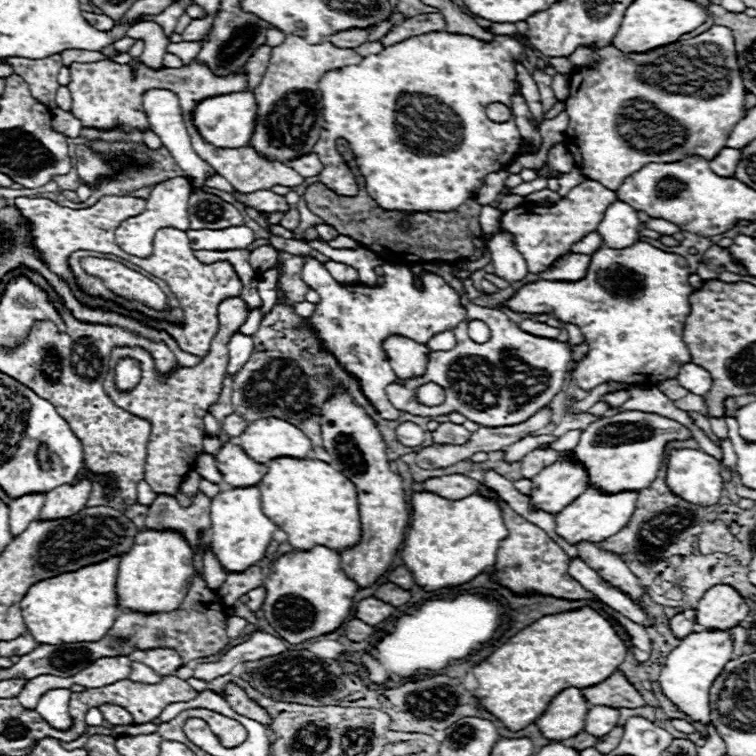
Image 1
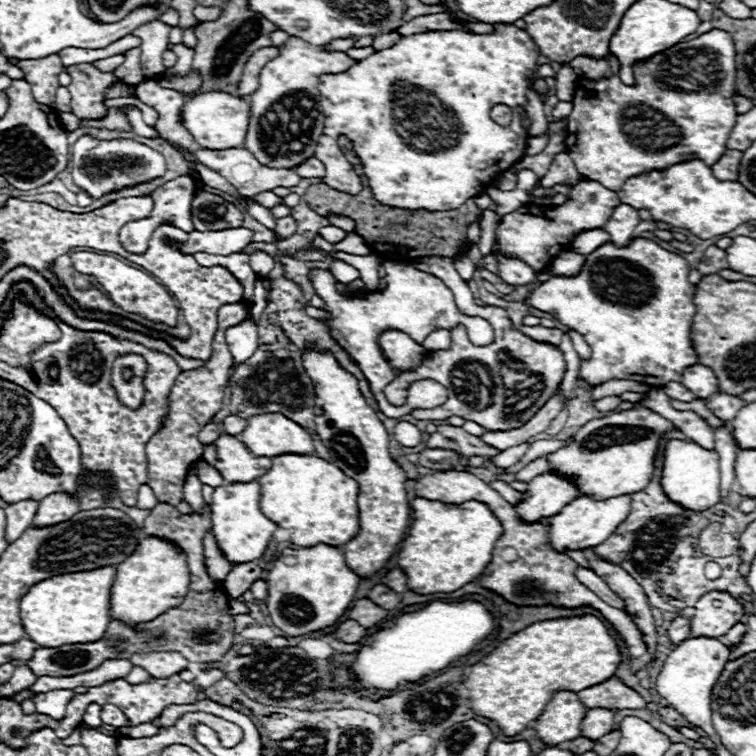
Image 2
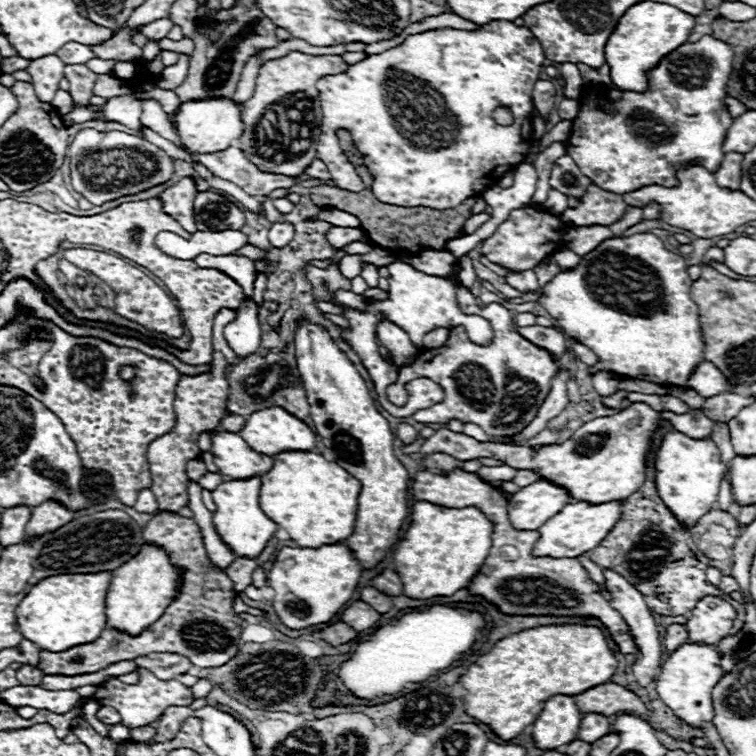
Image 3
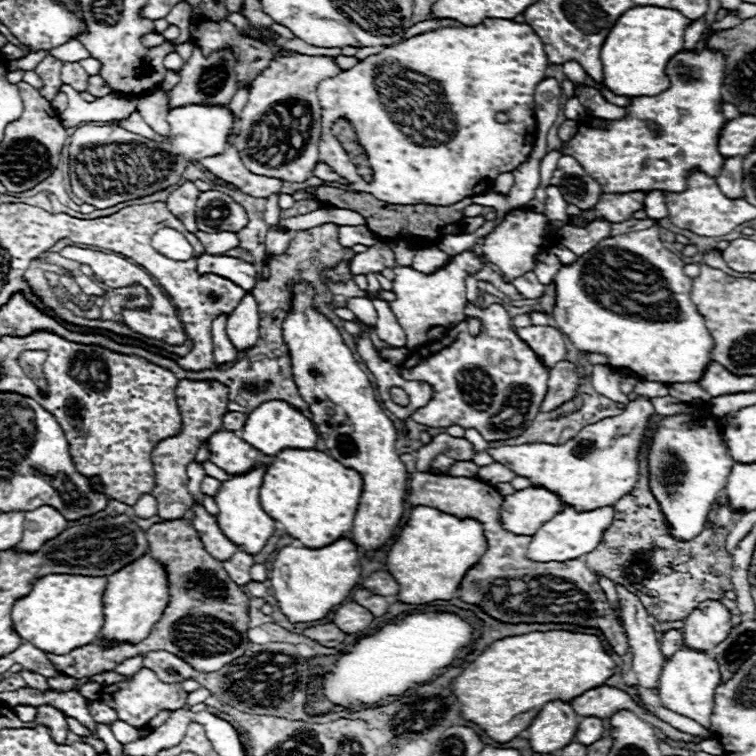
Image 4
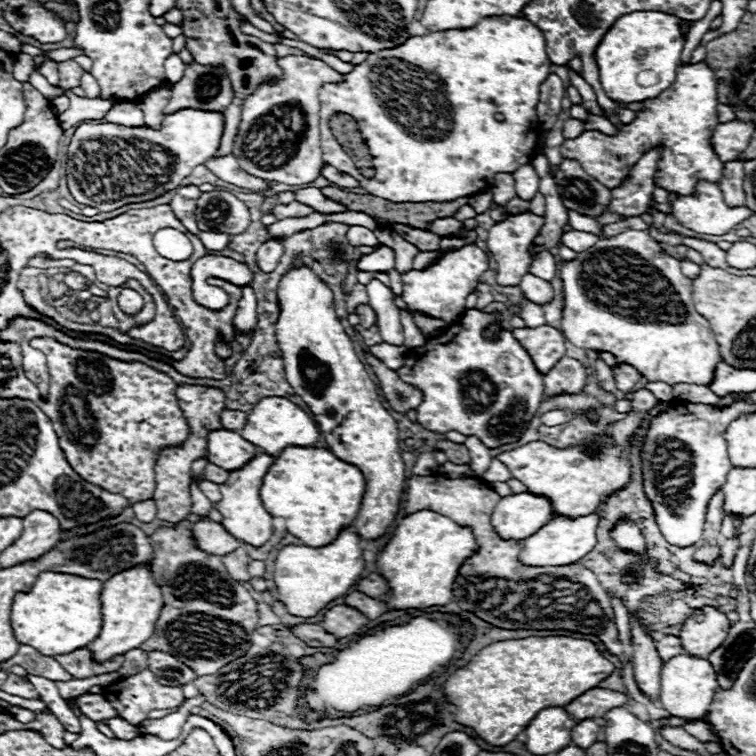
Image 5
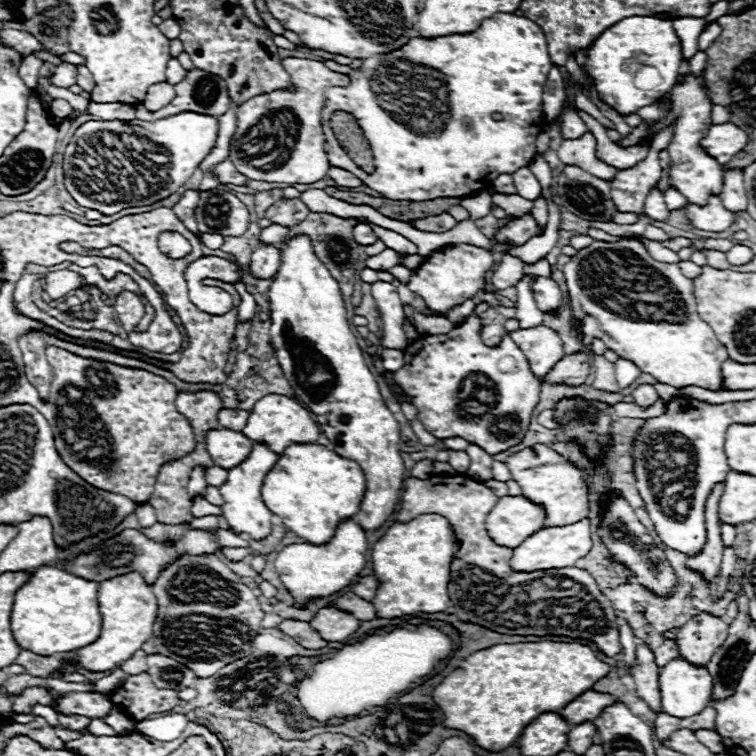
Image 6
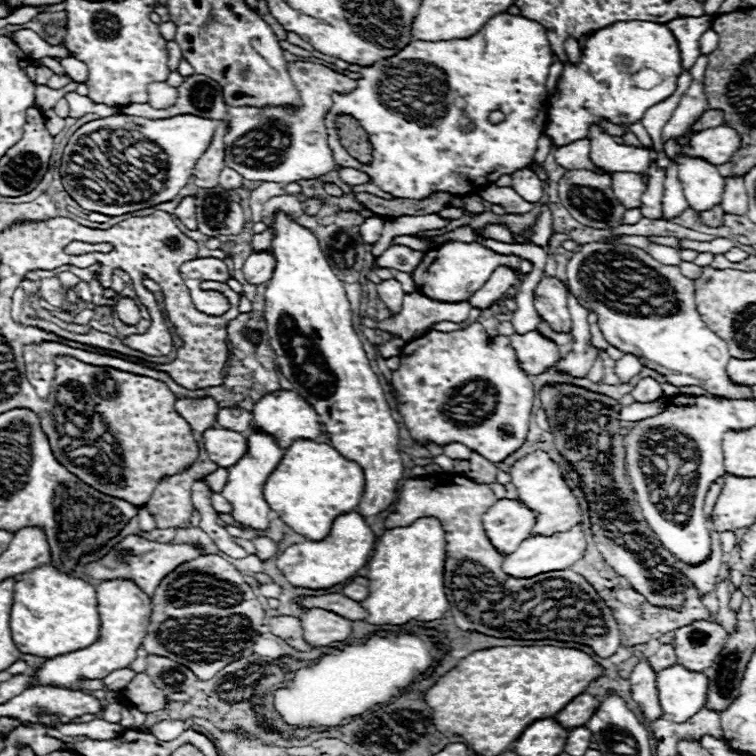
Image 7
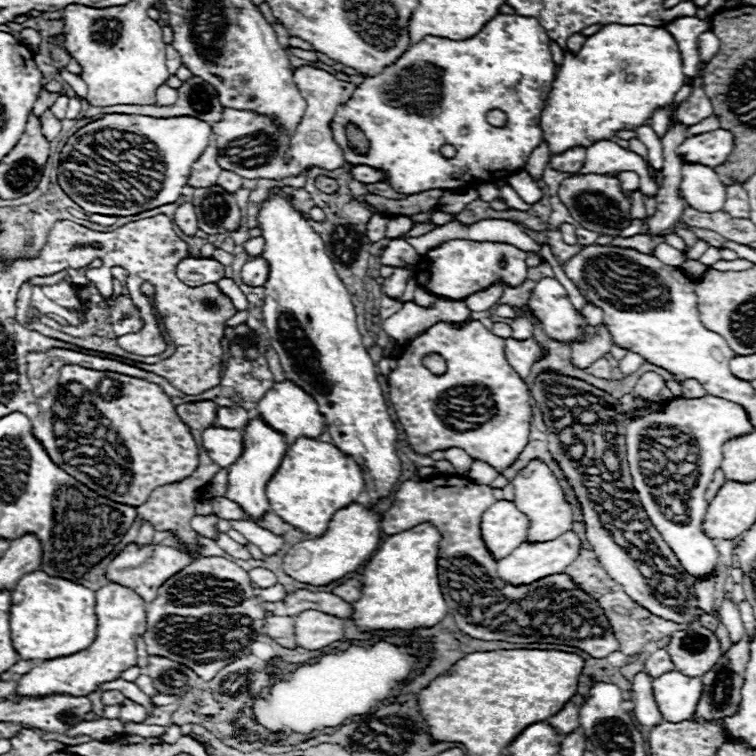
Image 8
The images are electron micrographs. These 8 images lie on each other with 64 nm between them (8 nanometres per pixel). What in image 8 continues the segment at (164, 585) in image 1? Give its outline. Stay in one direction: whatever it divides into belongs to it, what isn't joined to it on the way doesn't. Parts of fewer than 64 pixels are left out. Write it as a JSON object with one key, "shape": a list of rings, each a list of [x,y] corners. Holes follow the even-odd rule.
{"shape":[[[106,584],[96,590],[96,640],[84,652],[44,660],[28,674],[24,674],[16,686],[16,698],[20,696],[50,696],[50,694],[72,694],[72,696],[88,696],[96,692],[98,684],[112,682],[124,672],[126,668],[136,664],[136,638],[146,632],[146,604],[142,598],[120,586],[120,584]]]}

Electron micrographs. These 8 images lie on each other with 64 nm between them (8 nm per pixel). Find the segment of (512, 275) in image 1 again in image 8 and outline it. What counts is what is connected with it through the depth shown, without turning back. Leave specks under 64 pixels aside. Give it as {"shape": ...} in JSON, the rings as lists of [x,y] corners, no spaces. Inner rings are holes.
{"shape":[[[542,278],[528,300],[528,308],[548,338],[572,344],[584,340],[586,318],[576,312],[564,286],[556,278]]]}

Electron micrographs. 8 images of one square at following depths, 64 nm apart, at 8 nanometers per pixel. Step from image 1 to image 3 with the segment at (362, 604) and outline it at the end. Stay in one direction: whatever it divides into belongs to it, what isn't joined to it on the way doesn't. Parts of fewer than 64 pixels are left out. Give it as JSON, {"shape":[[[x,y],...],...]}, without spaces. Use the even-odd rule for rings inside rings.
{"shape":[[[360,600],[352,602],[346,610],[340,612],[340,622],[346,622],[356,632],[370,628],[378,618],[380,618],[380,614],[376,614],[376,610],[372,610],[372,606],[364,606],[364,602],[360,602]]]}

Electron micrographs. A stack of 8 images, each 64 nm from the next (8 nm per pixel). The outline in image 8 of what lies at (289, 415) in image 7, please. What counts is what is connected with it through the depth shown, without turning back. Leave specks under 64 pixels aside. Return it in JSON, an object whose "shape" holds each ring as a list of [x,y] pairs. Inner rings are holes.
{"shape":[[[290,380],[284,382],[274,382],[274,386],[264,394],[264,398],[258,402],[256,412],[264,418],[264,422],[270,422],[270,426],[274,430],[282,430],[284,438],[288,438],[288,442],[292,444],[298,436],[308,434],[308,438],[318,438],[324,430],[326,430],[326,420],[318,410],[316,400],[306,394],[300,386],[296,386]]]}

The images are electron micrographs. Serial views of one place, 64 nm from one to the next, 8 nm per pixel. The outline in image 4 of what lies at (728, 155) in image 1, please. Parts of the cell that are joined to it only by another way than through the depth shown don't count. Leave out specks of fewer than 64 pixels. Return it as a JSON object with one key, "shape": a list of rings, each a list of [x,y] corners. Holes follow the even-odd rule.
{"shape":[[[740,156],[726,158],[724,166],[722,166],[722,172],[716,178],[720,190],[732,200],[744,196],[744,190],[742,190],[742,160],[744,158],[740,158]]]}

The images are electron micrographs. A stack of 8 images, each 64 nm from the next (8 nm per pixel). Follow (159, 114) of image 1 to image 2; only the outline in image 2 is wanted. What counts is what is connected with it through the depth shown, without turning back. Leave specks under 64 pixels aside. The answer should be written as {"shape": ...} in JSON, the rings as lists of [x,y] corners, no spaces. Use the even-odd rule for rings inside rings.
{"shape":[[[154,80],[140,82],[134,92],[136,92],[138,100],[142,100],[144,104],[158,110],[158,114],[160,114],[160,120],[156,124],[158,136],[170,144],[178,144],[178,146],[184,146],[190,150],[192,138],[180,122],[180,110],[184,104],[182,94],[178,94],[176,90],[170,90],[170,88],[162,88]]]}

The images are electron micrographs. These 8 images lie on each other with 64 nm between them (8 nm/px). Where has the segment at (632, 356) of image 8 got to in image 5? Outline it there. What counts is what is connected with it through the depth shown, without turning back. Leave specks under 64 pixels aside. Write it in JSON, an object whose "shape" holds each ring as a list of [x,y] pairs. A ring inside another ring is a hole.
{"shape":[[[618,362],[618,364],[614,366],[614,376],[616,376],[616,386],[618,386],[618,390],[630,392],[630,388],[640,380],[642,374],[640,374],[634,366],[624,364],[624,362]]]}

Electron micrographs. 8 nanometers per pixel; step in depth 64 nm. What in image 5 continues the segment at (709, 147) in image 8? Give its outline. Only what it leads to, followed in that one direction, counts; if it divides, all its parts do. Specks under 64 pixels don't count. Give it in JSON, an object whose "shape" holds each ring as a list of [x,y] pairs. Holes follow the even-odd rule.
{"shape":[[[732,120],[726,124],[718,124],[714,128],[710,144],[722,162],[730,162],[736,158],[736,154],[746,150],[752,138],[752,132],[754,132],[752,124]]]}

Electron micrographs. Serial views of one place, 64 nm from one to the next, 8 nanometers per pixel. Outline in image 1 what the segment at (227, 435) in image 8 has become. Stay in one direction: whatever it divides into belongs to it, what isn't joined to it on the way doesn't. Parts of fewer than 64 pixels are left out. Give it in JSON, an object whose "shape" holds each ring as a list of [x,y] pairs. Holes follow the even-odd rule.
{"shape":[[[224,442],[216,454],[216,466],[230,486],[254,486],[268,472],[266,464],[254,462],[240,446]]]}

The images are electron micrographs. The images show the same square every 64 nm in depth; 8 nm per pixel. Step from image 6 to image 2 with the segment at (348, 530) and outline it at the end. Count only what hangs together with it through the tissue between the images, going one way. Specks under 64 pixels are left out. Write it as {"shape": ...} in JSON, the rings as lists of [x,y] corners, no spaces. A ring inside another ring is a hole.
{"shape":[[[320,544],[312,548],[284,548],[268,572],[268,612],[272,622],[290,636],[302,636],[336,624],[350,608],[360,576],[346,566],[340,548]]]}

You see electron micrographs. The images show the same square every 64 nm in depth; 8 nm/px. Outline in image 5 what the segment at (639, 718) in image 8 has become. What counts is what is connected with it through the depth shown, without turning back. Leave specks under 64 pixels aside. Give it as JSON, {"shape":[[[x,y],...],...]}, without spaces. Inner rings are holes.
{"shape":[[[632,620],[632,664],[634,664],[634,680],[638,682],[638,688],[646,696],[658,698],[662,662],[660,662],[654,642],[638,626],[636,620]]]}

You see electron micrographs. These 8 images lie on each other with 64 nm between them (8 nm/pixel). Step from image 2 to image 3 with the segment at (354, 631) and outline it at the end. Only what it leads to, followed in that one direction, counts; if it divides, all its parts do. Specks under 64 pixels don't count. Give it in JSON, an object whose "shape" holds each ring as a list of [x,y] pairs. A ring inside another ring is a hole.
{"shape":[[[342,622],[330,624],[330,626],[322,628],[322,630],[318,630],[318,634],[320,634],[322,640],[326,640],[326,642],[332,644],[332,646],[338,646],[338,644],[350,642],[350,640],[356,636],[356,632],[354,632],[350,626],[344,626]]]}

